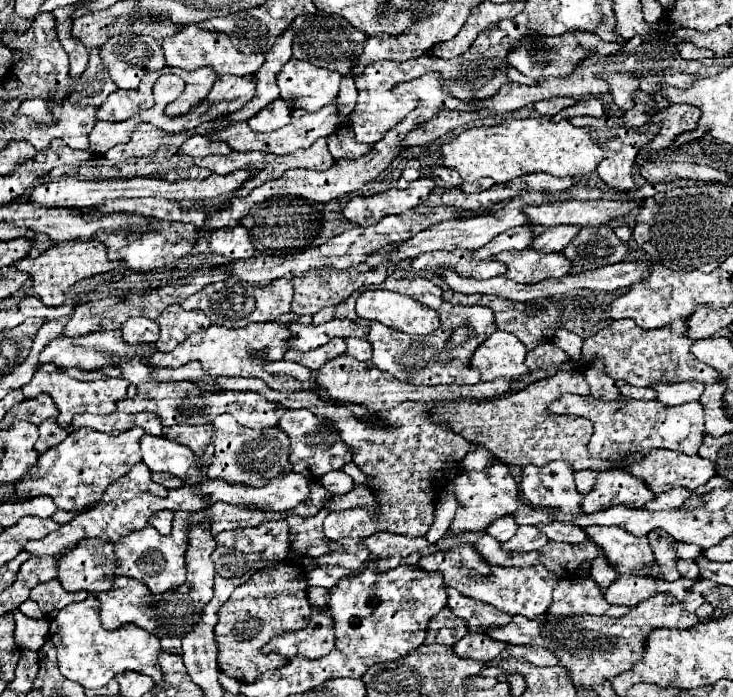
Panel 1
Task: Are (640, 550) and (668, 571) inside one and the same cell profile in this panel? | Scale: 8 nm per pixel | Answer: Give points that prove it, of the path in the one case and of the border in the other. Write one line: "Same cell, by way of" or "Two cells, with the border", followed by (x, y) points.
Two cells, with the border (635, 574), (635, 572), (639, 571), (641, 568), (652, 566), (654, 560), (653, 551), (651, 546), (649, 546), (649, 539), (647, 538), (647, 535)

